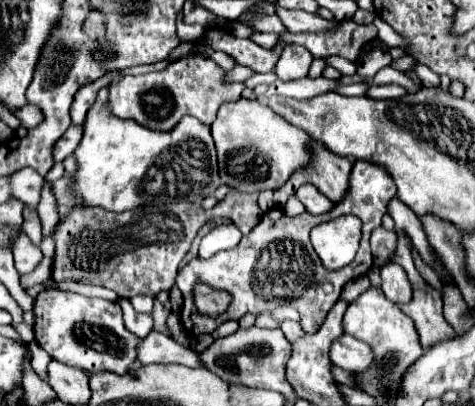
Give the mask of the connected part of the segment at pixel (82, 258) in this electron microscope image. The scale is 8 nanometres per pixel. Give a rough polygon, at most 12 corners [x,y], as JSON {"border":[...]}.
{"border":[[259,192],[121,214],[77,202],[53,232],[55,282],[121,298],[175,284],[209,218],[247,234]]}

